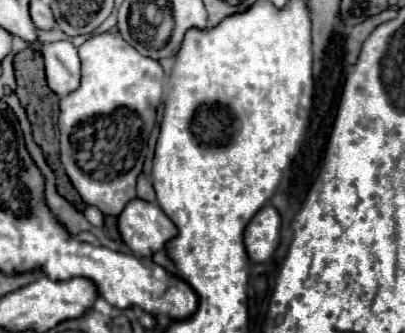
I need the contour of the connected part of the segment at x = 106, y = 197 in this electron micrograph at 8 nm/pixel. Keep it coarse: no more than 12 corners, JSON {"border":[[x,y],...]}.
{"border":[[119,32],[79,46],[61,162],[85,204],[135,194],[163,68]]}

